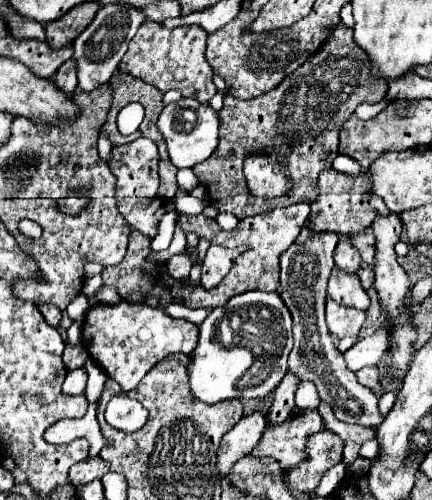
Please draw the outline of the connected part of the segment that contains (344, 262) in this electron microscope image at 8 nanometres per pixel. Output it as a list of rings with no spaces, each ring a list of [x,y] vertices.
[[[340,235],[340,241],[338,241],[336,253],[334,253],[334,261],[340,269],[344,269],[348,273],[356,273],[362,259],[360,259],[360,253],[356,251],[356,247],[352,247],[350,239],[352,239],[350,235]]]

